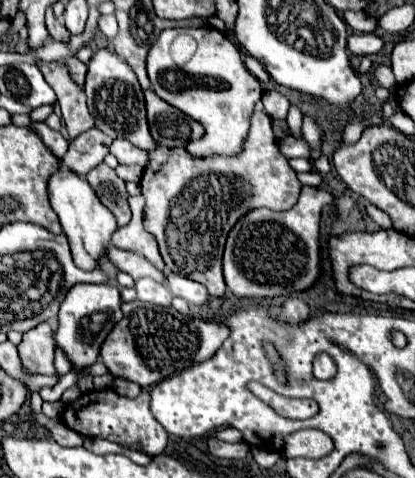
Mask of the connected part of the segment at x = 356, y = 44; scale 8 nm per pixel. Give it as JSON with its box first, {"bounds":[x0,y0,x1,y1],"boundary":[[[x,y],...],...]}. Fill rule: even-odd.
{"bounds":[348,34,382,56],"boundary":[[[352,34],[348,36],[348,52],[356,56],[370,56],[382,48],[382,40],[374,34]]]}

